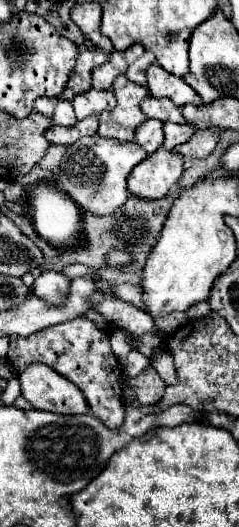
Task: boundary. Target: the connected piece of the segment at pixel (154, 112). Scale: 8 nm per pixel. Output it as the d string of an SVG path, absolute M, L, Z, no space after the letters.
M147 95L141 103L141 111L147 115L147 117L153 117L153 119L159 119L159 121L173 121L173 123L185 123L183 115L181 115L181 109L171 101L171 99L157 99L157 97L151 97Z

